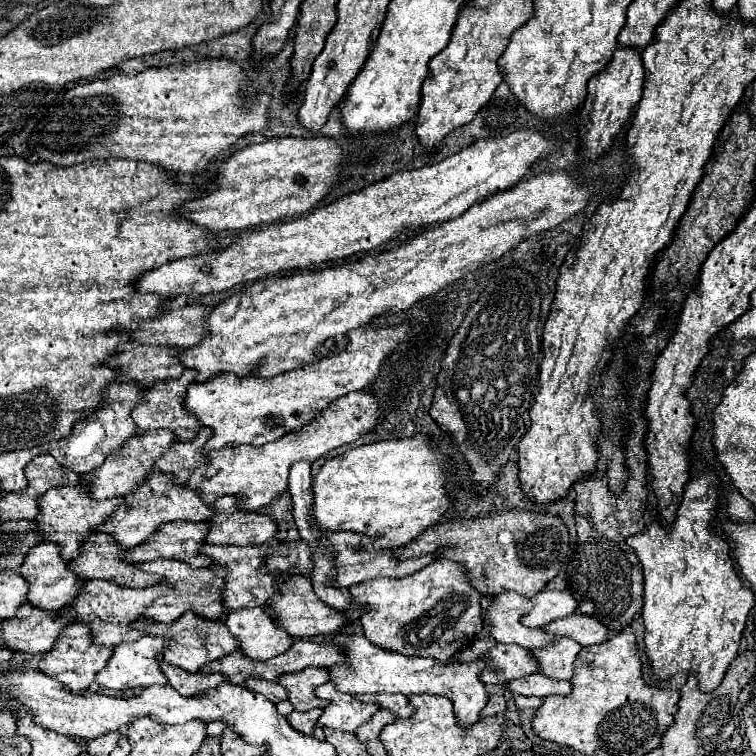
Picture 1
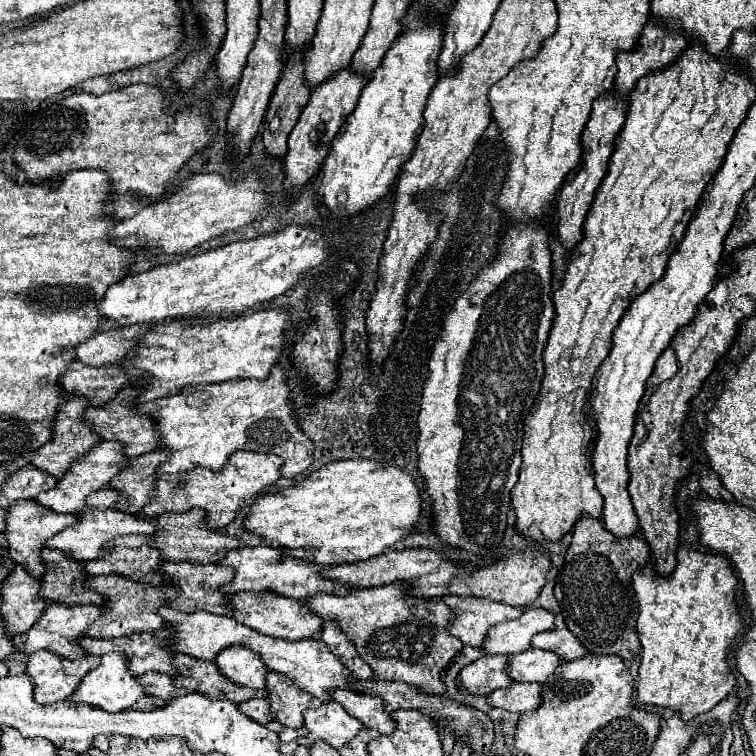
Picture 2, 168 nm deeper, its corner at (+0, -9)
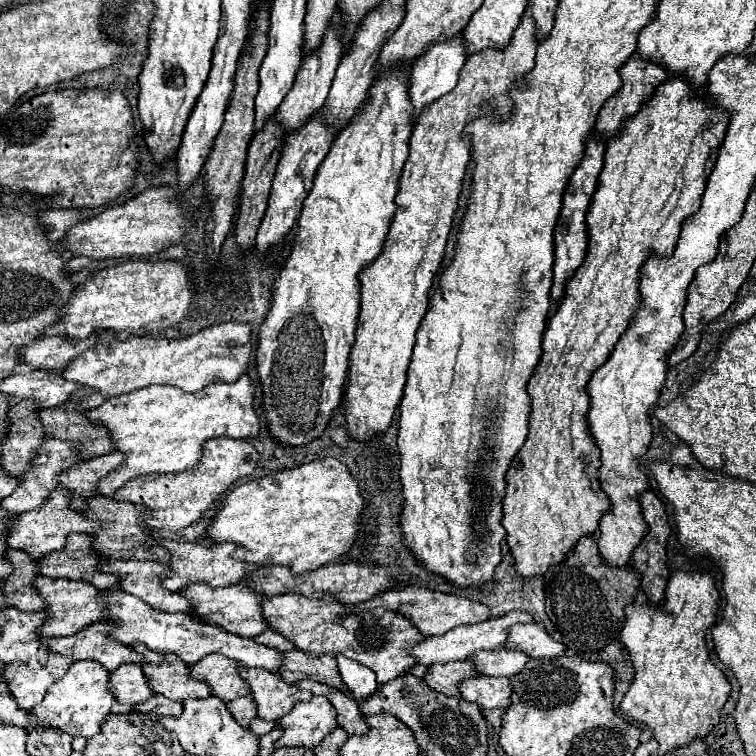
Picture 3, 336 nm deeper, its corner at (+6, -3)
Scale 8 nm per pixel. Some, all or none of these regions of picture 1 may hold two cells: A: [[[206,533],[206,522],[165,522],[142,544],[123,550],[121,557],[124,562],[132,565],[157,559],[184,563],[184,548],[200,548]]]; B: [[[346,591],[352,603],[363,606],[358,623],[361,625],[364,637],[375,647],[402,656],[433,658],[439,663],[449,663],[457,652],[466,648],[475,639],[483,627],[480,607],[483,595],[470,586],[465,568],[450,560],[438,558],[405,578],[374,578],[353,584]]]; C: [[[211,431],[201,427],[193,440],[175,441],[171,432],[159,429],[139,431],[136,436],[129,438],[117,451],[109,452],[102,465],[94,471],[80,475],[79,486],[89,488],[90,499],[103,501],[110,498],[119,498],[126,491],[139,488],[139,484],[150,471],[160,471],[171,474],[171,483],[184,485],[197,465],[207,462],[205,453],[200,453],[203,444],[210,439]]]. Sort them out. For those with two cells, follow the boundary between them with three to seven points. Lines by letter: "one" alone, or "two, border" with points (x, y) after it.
A: one
B: one
C: two, border (175, 441), (153, 462), (153, 470)

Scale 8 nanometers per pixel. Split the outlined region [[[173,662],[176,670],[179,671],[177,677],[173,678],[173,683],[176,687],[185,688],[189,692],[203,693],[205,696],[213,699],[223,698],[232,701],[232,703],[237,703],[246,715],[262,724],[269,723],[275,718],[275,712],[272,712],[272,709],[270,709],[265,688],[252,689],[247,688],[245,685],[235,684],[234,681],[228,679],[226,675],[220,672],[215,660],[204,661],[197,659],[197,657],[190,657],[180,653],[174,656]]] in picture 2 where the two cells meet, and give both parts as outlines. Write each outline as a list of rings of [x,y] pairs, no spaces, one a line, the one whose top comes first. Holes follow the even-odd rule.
[[[176,654],[174,665],[179,671],[173,683],[178,688],[185,688],[189,692],[203,693],[213,699],[223,698],[232,703],[244,703],[249,699],[267,698],[267,690],[247,688],[237,685],[220,672],[215,660],[204,661],[197,657]]]
[[[267,698],[249,699],[244,703],[239,703],[239,708],[251,719],[258,720],[262,724],[269,723],[275,718],[275,712],[270,709]]]

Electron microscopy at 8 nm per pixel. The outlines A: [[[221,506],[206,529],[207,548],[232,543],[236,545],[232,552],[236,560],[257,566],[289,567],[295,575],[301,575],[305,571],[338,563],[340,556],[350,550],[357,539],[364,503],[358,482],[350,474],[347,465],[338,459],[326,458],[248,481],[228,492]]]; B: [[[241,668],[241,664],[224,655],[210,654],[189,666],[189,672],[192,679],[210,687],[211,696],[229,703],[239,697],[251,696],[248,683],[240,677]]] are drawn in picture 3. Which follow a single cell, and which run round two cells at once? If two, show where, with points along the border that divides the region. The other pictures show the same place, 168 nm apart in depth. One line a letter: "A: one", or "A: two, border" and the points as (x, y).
A: one
B: one

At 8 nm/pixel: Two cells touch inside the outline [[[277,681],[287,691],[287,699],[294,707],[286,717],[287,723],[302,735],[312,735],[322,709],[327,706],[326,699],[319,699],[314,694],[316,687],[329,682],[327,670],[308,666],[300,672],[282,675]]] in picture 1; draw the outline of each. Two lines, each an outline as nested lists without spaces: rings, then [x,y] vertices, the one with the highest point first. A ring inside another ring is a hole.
[[[308,666],[300,672],[282,675],[277,680],[287,691],[287,699],[297,712],[309,712],[314,709],[324,709],[326,699],[319,699],[314,694],[316,687],[329,682],[325,668]]]
[[[322,709],[309,710],[309,712],[293,711],[286,717],[286,721],[291,728],[294,728],[294,731],[310,736],[317,727],[317,721],[321,716],[321,712]]]

